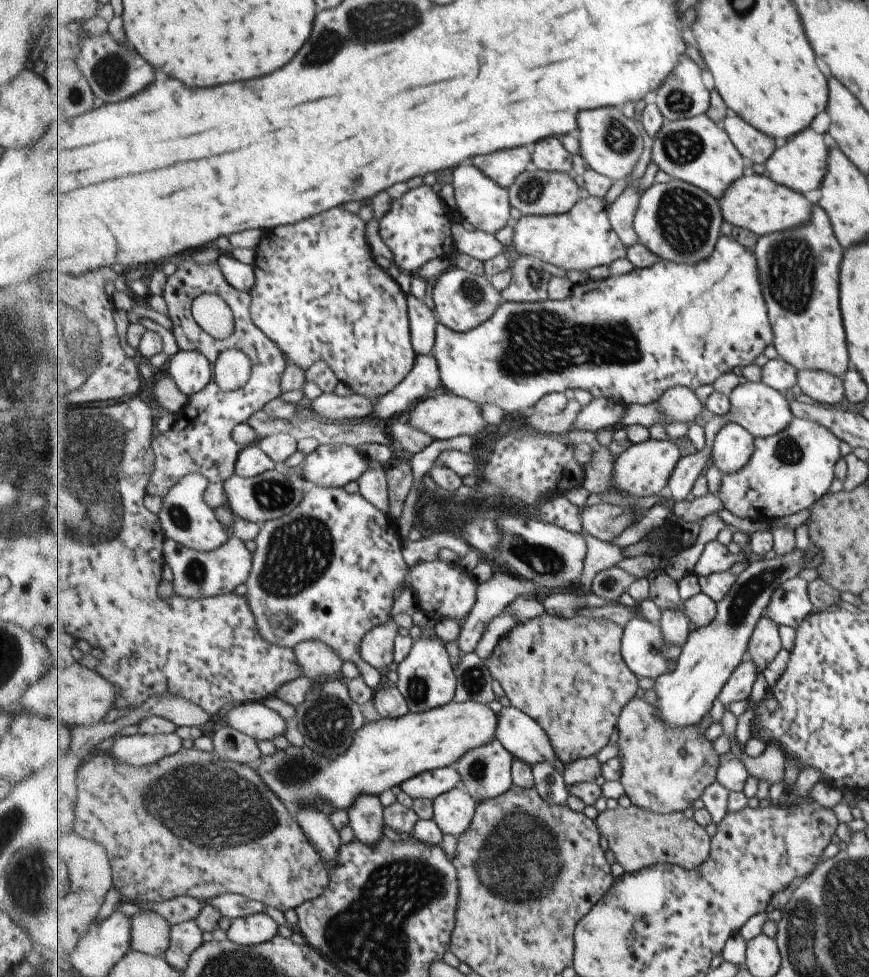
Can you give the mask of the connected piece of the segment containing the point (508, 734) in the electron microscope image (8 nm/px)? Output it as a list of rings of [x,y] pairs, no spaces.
[[[513,706],[503,707],[498,713],[498,739],[506,746],[507,750],[511,751],[511,754],[514,754],[515,758],[523,759],[532,766],[550,762],[554,767],[557,766],[562,773],[567,766],[560,762],[554,744],[541,725],[534,718]]]

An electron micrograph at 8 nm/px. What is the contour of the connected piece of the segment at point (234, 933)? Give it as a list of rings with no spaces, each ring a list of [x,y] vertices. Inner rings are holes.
[[[265,913],[250,914],[232,921],[227,938],[243,946],[269,942],[277,936],[277,922]]]

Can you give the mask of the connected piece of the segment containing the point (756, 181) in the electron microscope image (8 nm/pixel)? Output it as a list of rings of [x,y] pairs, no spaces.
[[[755,173],[750,176],[743,175],[731,185],[720,198],[720,207],[724,220],[733,228],[739,227],[754,232],[759,237],[796,229],[797,225],[806,225],[814,214],[814,205],[805,196],[801,196],[801,193],[776,183],[771,177]]]

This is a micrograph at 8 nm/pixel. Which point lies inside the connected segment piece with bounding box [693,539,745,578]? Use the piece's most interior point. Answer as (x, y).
(716, 557)

